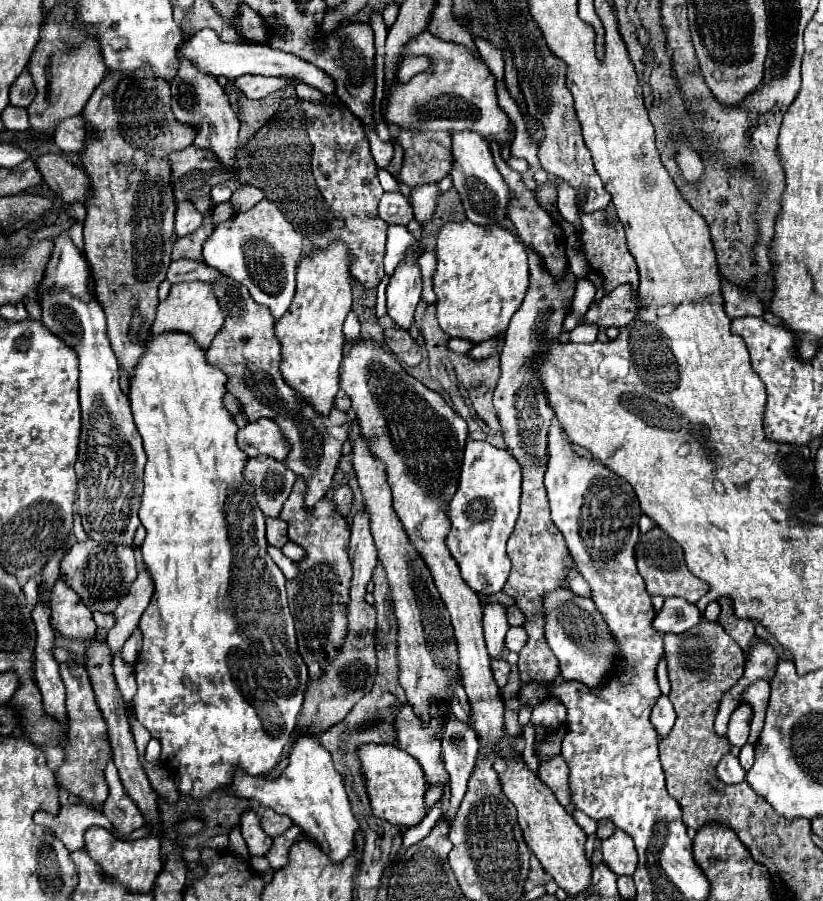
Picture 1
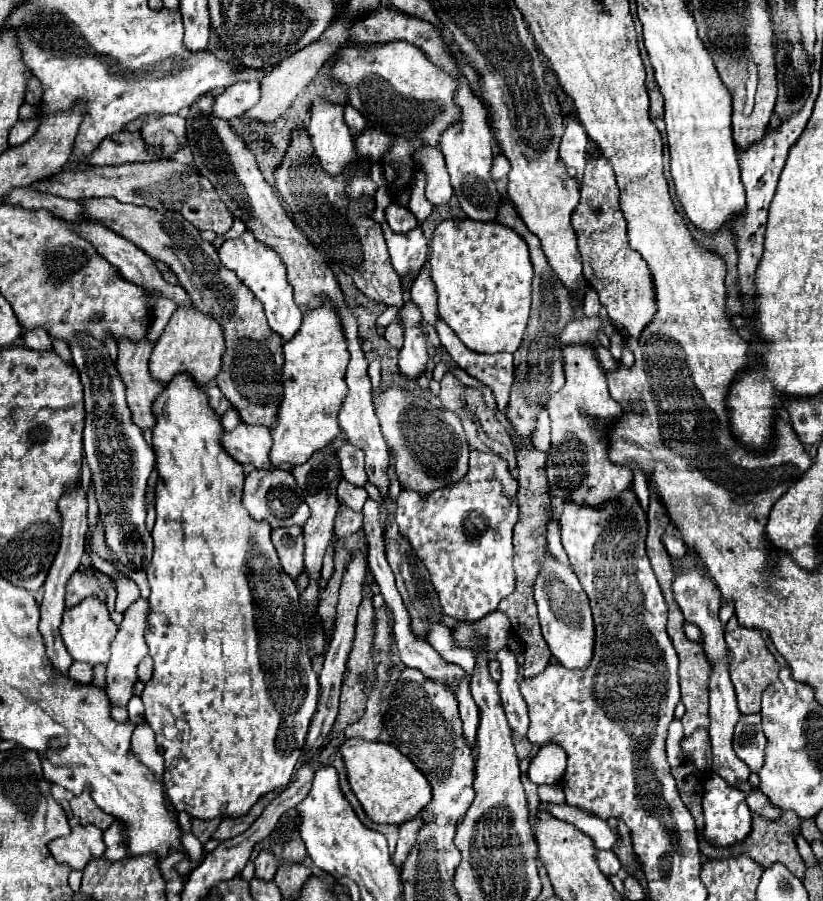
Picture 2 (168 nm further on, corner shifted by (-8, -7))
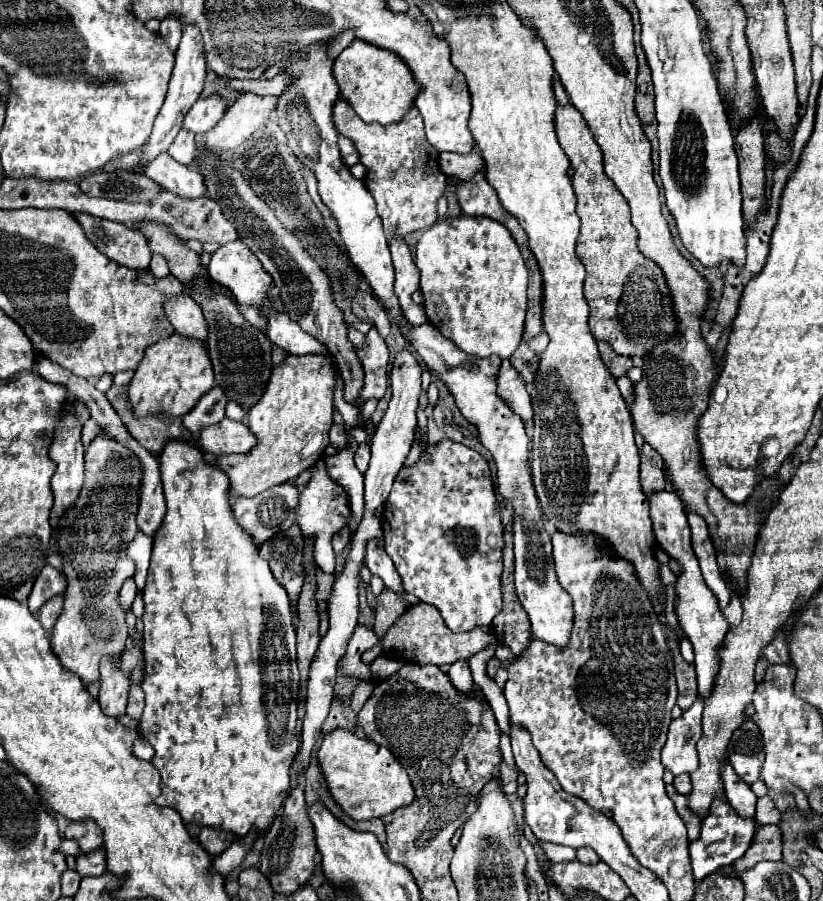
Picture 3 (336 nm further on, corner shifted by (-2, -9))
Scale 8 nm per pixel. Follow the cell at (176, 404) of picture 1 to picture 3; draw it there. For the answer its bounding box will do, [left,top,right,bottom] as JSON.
[139,440,299,836]

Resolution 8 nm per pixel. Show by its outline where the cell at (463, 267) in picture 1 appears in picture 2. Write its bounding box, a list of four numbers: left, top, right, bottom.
[427,220,533,352]

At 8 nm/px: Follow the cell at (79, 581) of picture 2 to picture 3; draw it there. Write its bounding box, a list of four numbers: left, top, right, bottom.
[37,594,65,632]

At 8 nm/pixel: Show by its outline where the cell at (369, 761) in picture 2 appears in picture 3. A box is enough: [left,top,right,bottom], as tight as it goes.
[317,730,415,820]

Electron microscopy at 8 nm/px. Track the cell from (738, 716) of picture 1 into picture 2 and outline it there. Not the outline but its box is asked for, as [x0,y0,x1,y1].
[733,714,767,772]

